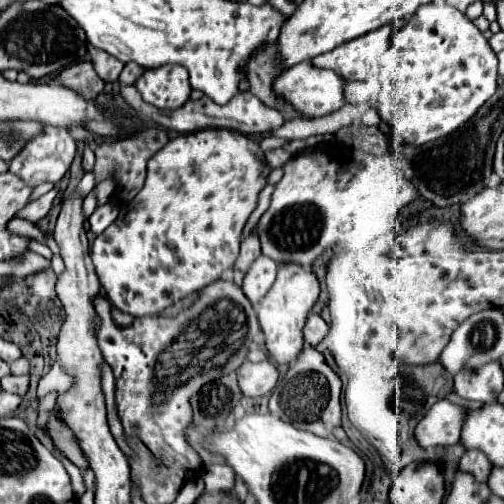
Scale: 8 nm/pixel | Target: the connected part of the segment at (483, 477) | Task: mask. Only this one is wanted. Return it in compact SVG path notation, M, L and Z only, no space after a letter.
M466 450L466 454L460 460L460 472L472 474L476 482L486 482L488 474L492 472L492 464L480 450Z

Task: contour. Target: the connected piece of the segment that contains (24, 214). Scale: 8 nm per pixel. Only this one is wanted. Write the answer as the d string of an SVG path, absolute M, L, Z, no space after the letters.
M50 190L48 194L44 194L44 196L32 200L22 212L18 212L18 218L24 218L24 220L28 220L28 222L38 222L38 220L42 220L42 218L50 212L54 198L56 198L56 190Z

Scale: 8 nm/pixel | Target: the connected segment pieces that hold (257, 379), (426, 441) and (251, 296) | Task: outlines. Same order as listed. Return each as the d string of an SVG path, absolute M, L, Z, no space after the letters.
M262 360L262 362L244 362L238 370L238 384L244 396L256 398L256 396L264 396L268 394L278 380L278 370L272 362Z
M438 400L418 422L414 438L422 448L458 444L464 410L448 400Z
M260 256L248 270L248 274L244 276L244 284L242 290L248 296L248 300L252 302L252 306L258 306L264 298L264 294L268 294L268 290L272 288L274 280L276 280L276 272L278 272L278 264L266 256Z

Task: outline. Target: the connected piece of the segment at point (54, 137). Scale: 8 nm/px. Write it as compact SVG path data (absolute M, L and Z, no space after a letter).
M44 126L40 130L40 134L36 134L36 138L30 138L30 142L24 146L24 150L20 150L20 154L16 154L16 158L10 160L8 170L18 174L32 188L42 184L42 182L56 184L68 172L68 168L74 160L74 152L76 152L76 142L68 130Z

